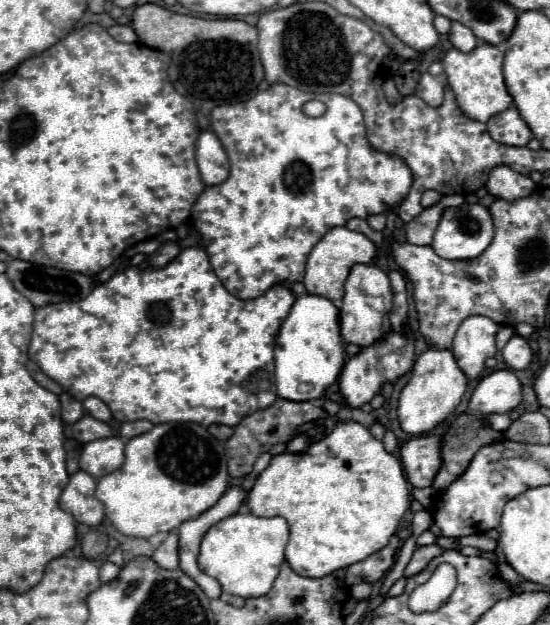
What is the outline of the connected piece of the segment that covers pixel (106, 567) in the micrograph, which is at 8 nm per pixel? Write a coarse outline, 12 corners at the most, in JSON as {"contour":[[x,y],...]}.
{"contour":[[105,562],[99,568],[101,582],[111,582],[119,574],[119,566]]}

